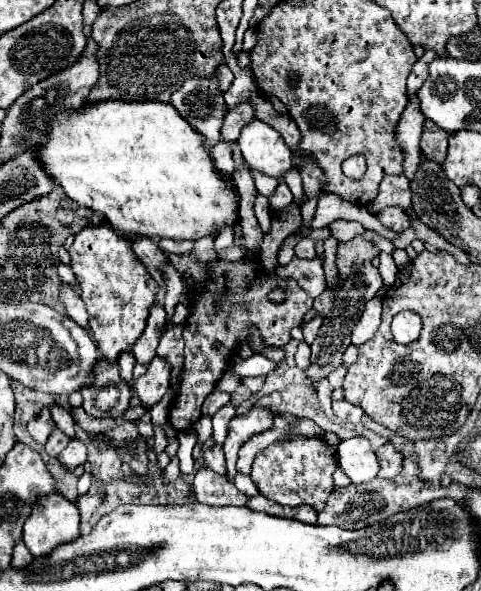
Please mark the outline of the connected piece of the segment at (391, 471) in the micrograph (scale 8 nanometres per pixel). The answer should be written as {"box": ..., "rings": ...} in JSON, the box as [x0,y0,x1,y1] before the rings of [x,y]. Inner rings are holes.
{"box":[377,442,403,478],"rings":[[[391,442],[383,444],[377,450],[377,458],[379,458],[379,464],[381,464],[379,478],[395,478],[403,468],[403,456]]]}

